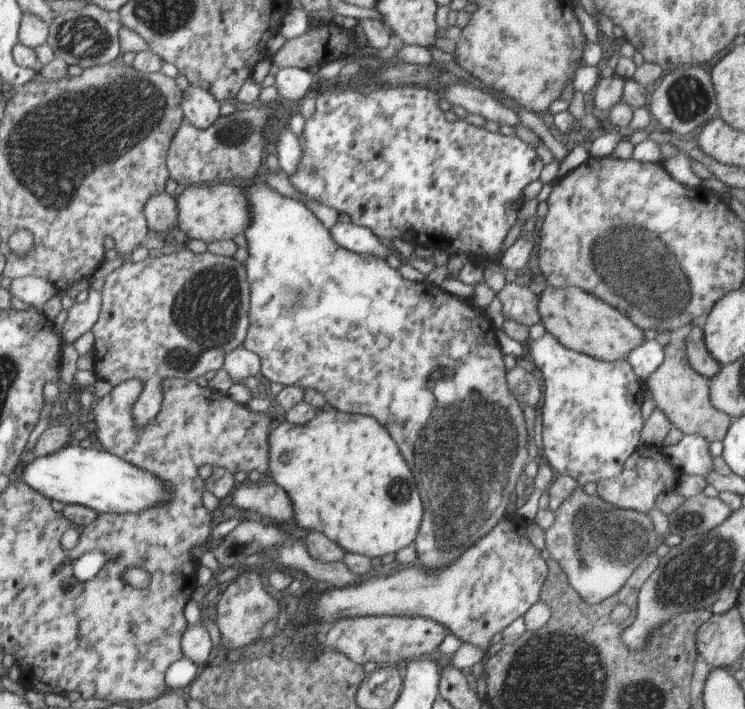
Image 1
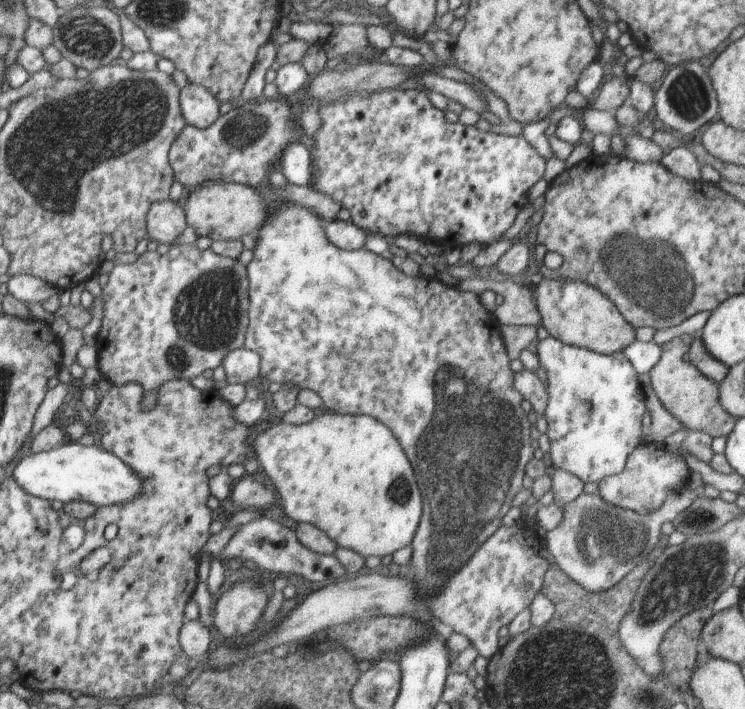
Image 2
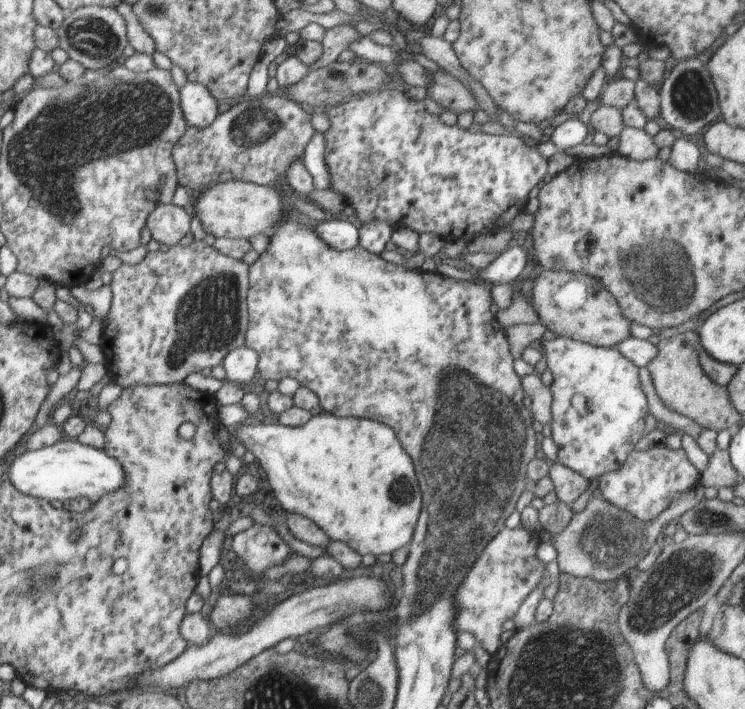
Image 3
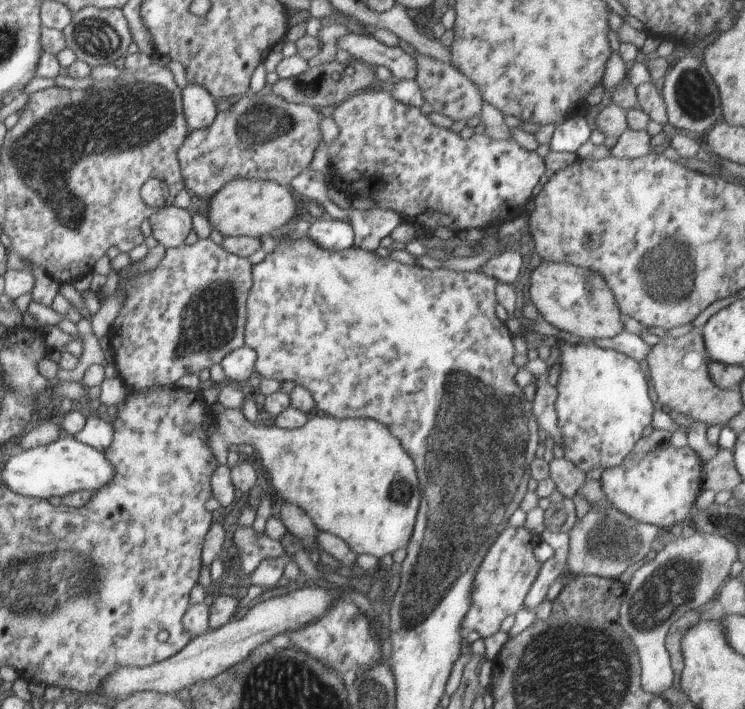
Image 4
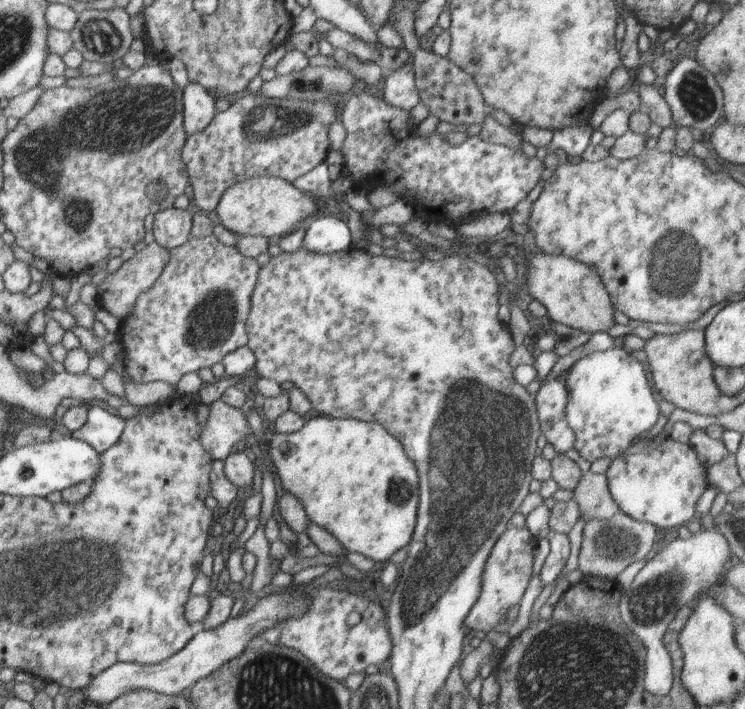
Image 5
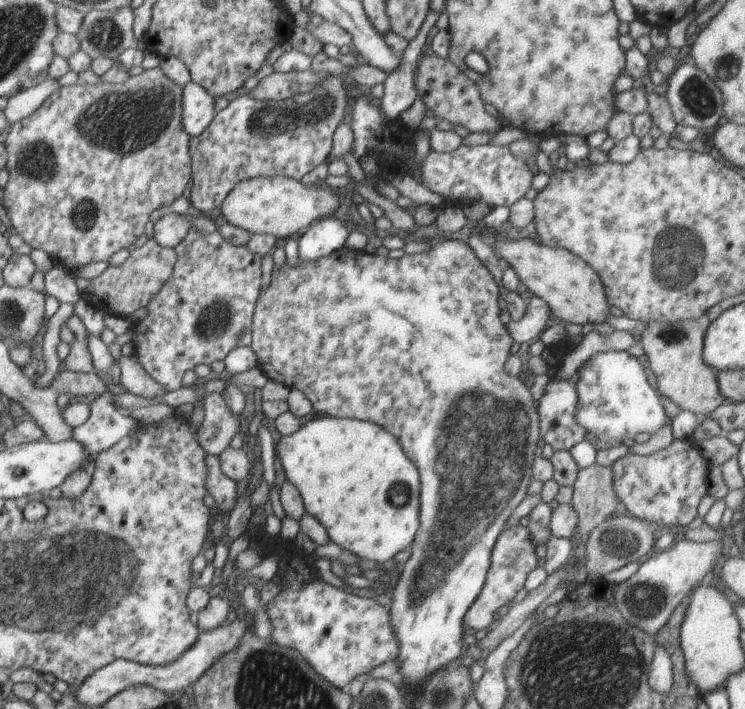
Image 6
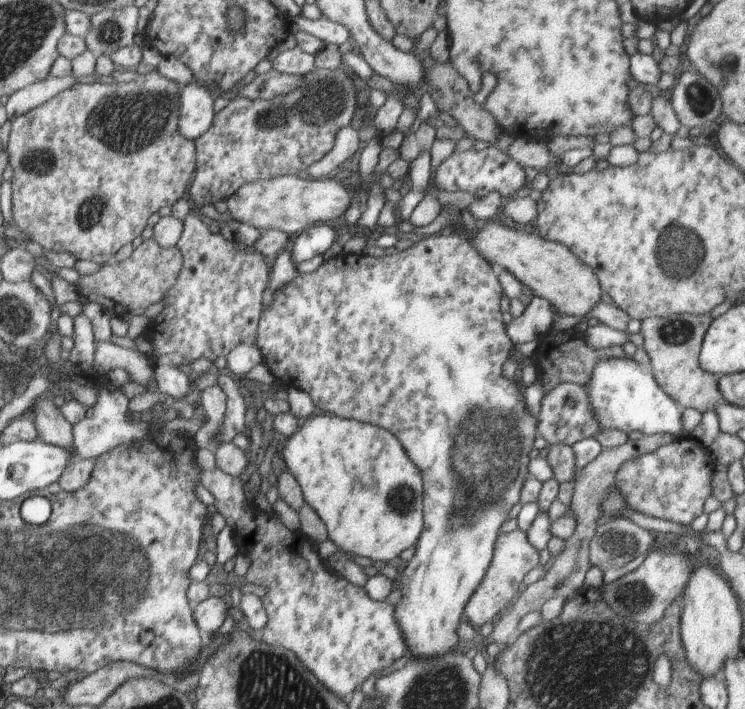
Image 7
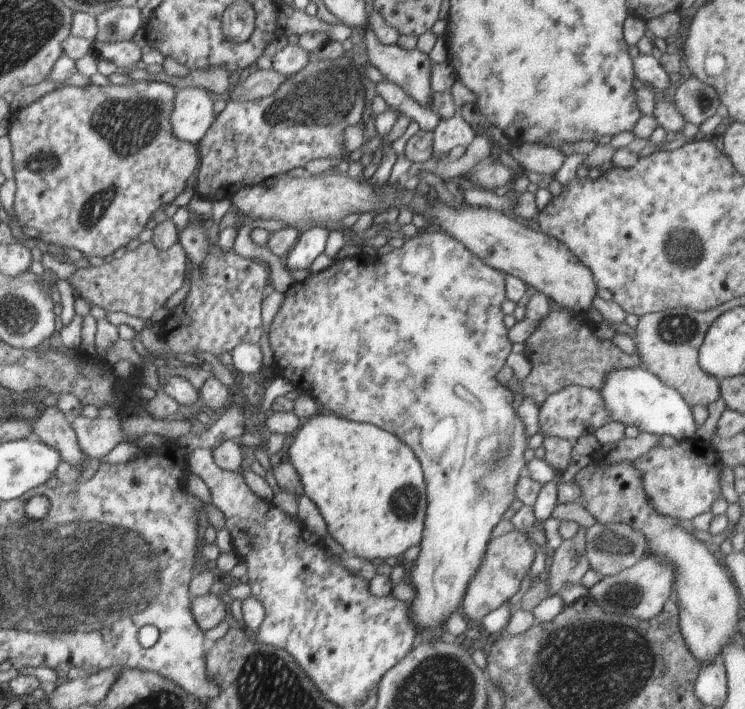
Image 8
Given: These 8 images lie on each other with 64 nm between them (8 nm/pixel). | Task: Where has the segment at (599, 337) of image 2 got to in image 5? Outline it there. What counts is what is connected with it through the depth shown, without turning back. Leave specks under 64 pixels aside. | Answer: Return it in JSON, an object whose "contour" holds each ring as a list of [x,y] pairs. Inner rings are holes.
{"contour":[[[536,255],[528,264],[530,296],[546,310],[546,321],[566,324],[580,332],[608,333],[616,326],[618,311],[598,273],[584,263],[564,255]]]}

